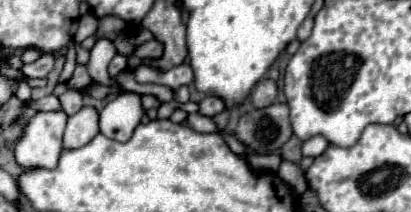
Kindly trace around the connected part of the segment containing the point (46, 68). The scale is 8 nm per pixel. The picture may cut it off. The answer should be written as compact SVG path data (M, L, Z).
M44 53L38 61L34 61L34 63L30 63L30 65L24 65L22 71L24 71L24 75L26 75L28 79L46 77L46 75L52 71L54 61L56 61L56 55L52 55L52 53Z

